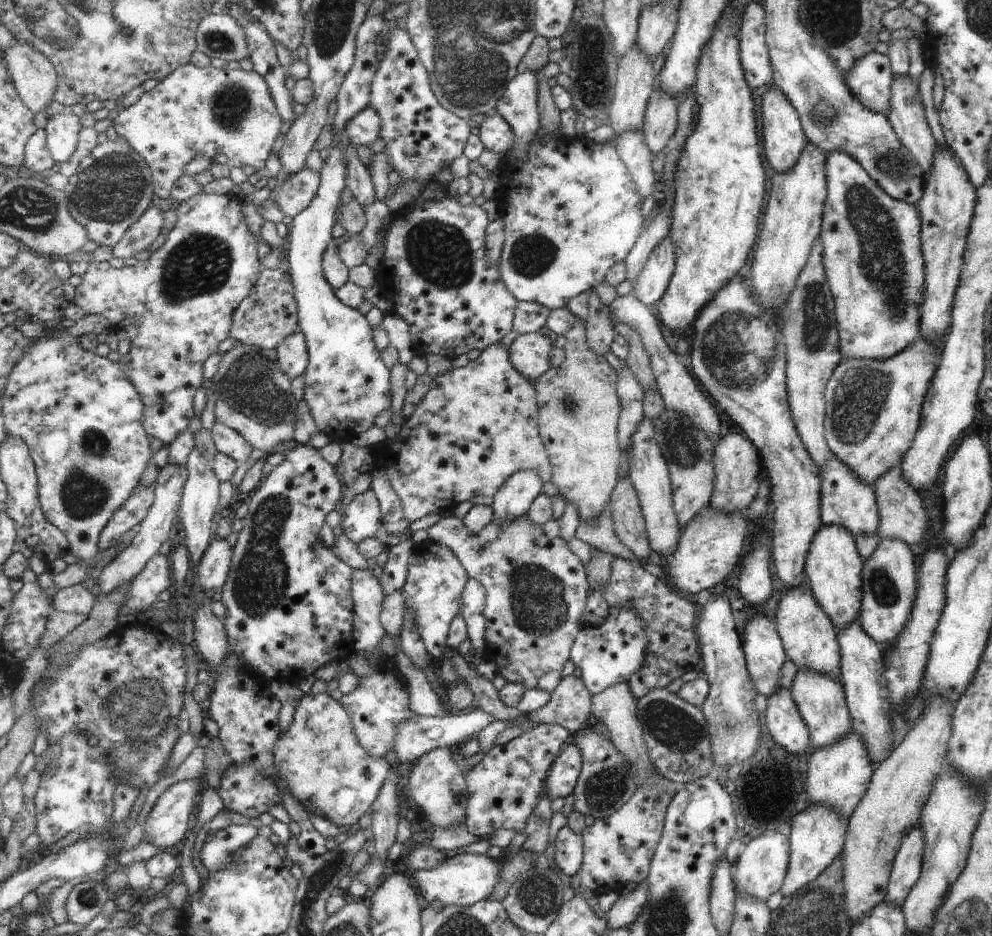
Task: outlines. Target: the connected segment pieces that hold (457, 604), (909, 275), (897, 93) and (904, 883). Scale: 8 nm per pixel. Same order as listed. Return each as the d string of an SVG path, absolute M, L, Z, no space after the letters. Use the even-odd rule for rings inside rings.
M433 539L415 545L415 552L409 562L409 571L404 588L406 604L414 610L420 634L431 656L438 664L444 659L444 652L449 650L449 638L454 620L461 614L466 586L470 582L469 569L461 557L450 546L438 544Z
M846 152L826 153L827 194L820 240L826 280L833 294L838 346L846 358L888 360L920 337L920 307L924 302L925 270L917 206L890 198L858 160Z
M894 74L894 82L892 82L890 90L892 90L890 110L888 110L888 114L885 117L892 125L892 130L896 133L898 140L902 142L902 146L914 156L916 164L922 168L926 175L928 170L932 168L932 158L934 158L934 152L936 152L936 140L926 122L918 86L912 82L908 74L906 76L896 76Z
M916 826L903 838L894 857L885 896L888 904L901 907L902 902L908 898L921 873L923 852L922 830L920 826Z

